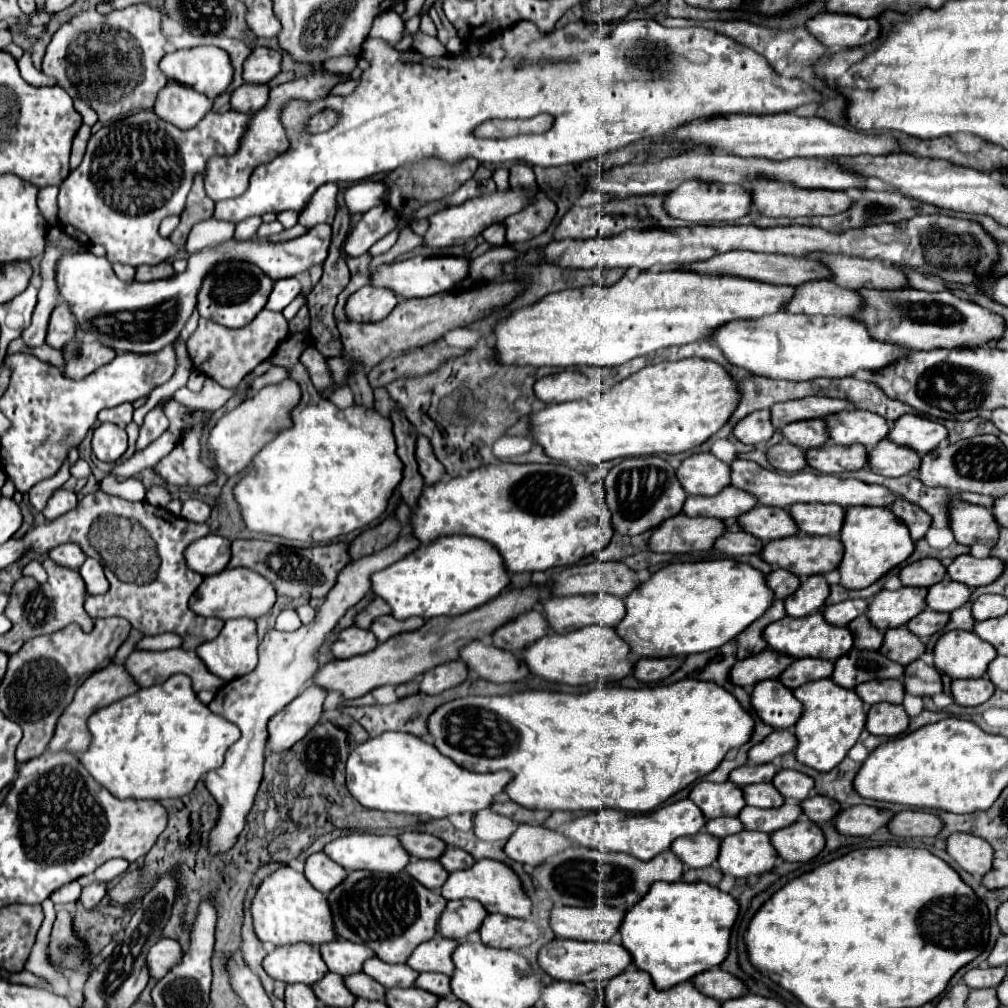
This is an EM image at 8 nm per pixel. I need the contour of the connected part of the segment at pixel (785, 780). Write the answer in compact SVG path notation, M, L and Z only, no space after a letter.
M780 770L774 776L772 784L784 798L796 798L796 800L808 798L814 788L814 780L802 772L796 772L796 770Z

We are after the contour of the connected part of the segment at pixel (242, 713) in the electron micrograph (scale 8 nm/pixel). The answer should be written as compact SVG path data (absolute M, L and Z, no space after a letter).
M404 532L386 550L348 564L338 574L338 582L328 592L326 602L318 610L314 622L300 626L294 632L270 630L258 648L258 654L260 654L258 666L252 672L248 672L246 676L240 676L240 678L226 682L216 692L216 696L208 704L208 708L214 714L236 724L240 728L240 738L228 748L224 764L216 770L206 772L206 776L204 776L204 784L206 784L208 792L214 796L214 800L220 806L216 826L212 828L210 838L208 838L210 856L220 856L220 854L228 852L230 846L236 844L240 832L244 830L246 816L254 806L254 796L256 796L260 780L262 780L268 720L274 714L278 714L294 696L298 696L300 690L304 688L306 678L310 678L310 674L314 674L314 670L318 670L318 666L320 666L318 656L320 656L320 648L326 644L326 636L338 626L340 618L366 596L366 592L370 590L370 574L394 564L398 558L404 558L406 552L418 548L418 544L420 542L414 542L414 538L410 538L410 534Z

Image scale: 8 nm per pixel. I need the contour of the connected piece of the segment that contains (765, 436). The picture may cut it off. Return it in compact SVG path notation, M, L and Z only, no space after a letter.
M756 410L756 412L748 414L746 418L742 418L734 426L732 434L742 444L750 444L750 446L756 446L760 442L768 442L774 434L774 428L770 424L770 412L768 410Z

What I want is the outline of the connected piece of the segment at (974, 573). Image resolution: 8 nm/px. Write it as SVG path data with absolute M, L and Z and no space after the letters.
M964 554L964 556L954 558L948 564L946 574L950 580L962 582L970 588L978 588L978 586L994 582L994 578L998 578L998 574L1002 574L1002 562L998 562L992 556L974 558L972 554Z

